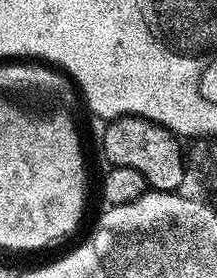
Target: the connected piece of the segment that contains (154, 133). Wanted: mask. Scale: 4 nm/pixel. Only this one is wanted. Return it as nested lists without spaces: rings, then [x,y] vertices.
[[[117,117],[114,121],[106,122],[107,130],[103,133],[103,153],[107,156],[107,165],[117,168],[131,167],[139,171],[147,180],[148,186],[155,191],[175,191],[182,183],[185,162],[180,138],[170,133],[164,125],[153,123],[144,117]]]

